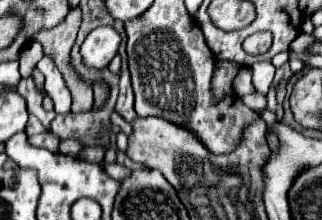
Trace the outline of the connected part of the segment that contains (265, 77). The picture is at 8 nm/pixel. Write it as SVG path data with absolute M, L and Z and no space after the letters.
M256 62L250 66L252 70L252 82L256 86L262 86L262 92L266 94L272 86L272 78L274 78L274 66L270 62Z

